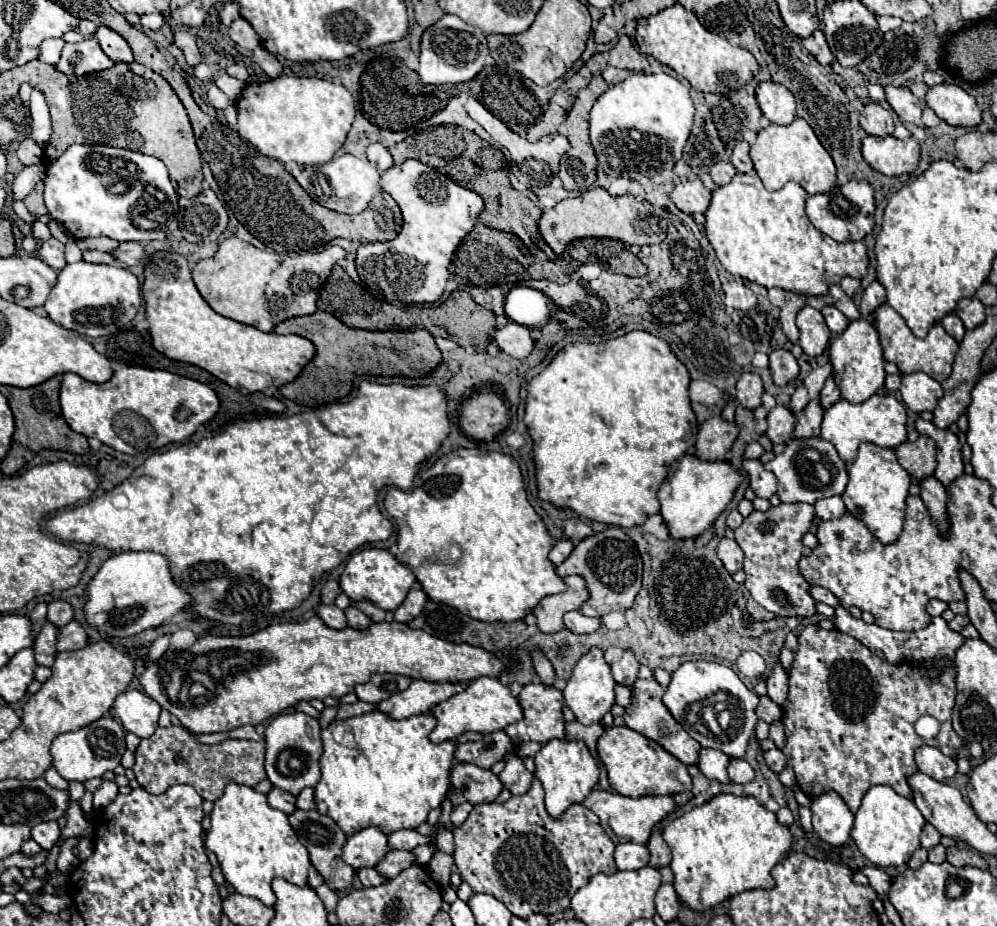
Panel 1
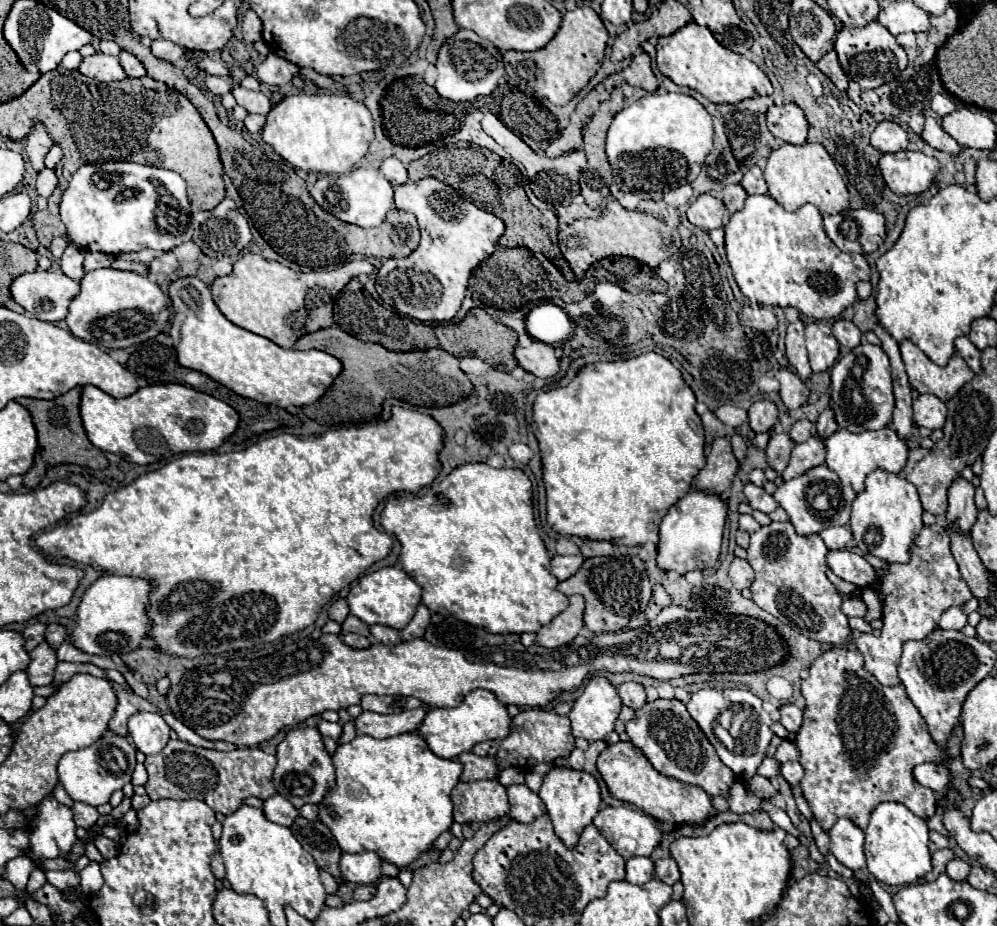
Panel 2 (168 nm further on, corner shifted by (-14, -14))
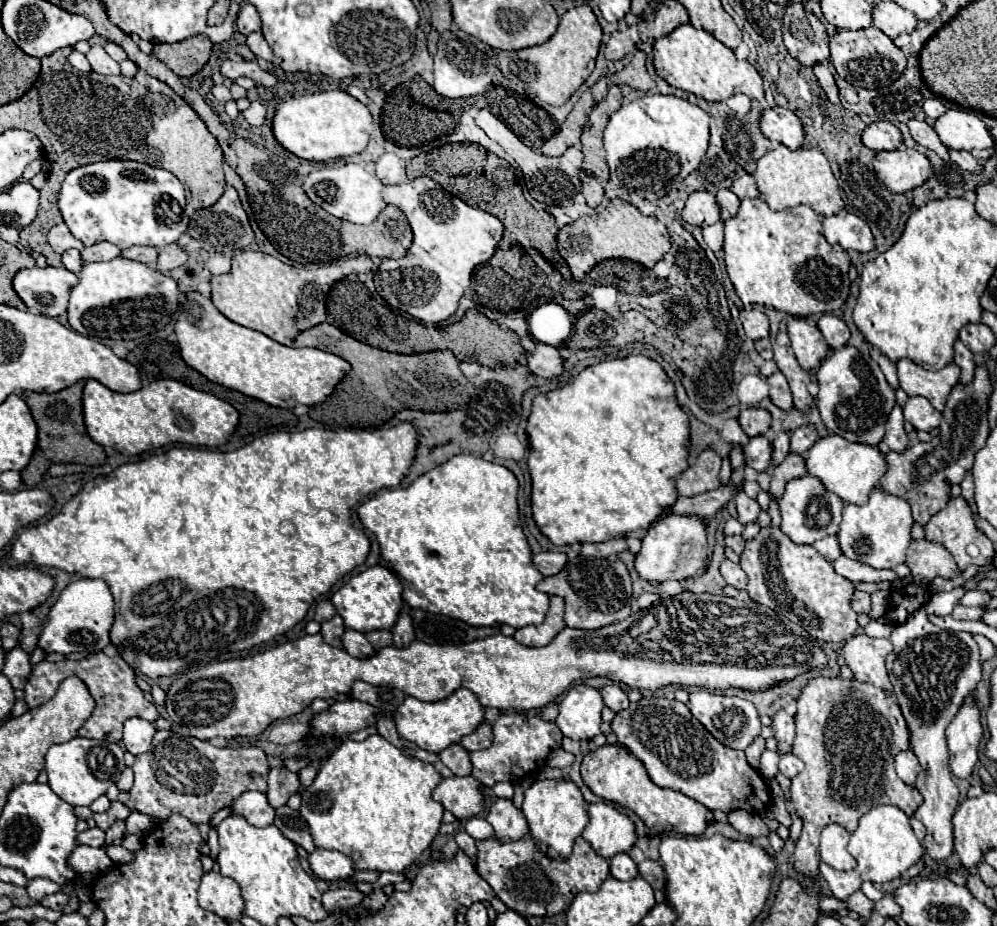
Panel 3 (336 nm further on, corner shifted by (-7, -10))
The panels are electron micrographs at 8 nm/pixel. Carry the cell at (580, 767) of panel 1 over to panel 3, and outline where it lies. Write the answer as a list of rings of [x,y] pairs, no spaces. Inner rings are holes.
[[[537,780],[525,790],[523,814],[529,822],[529,832],[537,840],[537,846],[553,858],[567,858],[573,850],[575,838],[585,830],[589,822],[587,802],[579,786],[571,780]]]

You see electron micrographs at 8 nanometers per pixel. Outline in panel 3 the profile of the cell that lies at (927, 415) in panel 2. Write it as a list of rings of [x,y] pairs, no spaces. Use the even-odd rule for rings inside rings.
[[[913,396],[907,400],[905,408],[903,408],[903,414],[905,414],[905,420],[909,424],[913,424],[915,430],[935,430],[941,422],[941,412],[937,412],[931,402],[923,396]]]

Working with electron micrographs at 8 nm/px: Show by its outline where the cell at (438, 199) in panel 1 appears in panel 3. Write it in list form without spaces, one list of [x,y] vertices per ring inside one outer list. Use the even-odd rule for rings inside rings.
[[[427,176],[409,180],[405,184],[395,184],[395,186],[385,186],[383,190],[383,200],[387,204],[397,206],[409,220],[413,228],[413,244],[407,250],[407,254],[399,260],[381,260],[379,270],[375,274],[375,284],[379,296],[395,310],[407,312],[413,318],[421,322],[443,322],[447,320],[459,304],[459,298],[464,295],[465,290],[471,284],[471,272],[477,264],[489,260],[497,248],[497,242],[503,236],[503,224],[493,216],[487,214],[479,208],[471,208],[463,200],[451,196],[447,190],[443,190],[437,182],[433,182]]]

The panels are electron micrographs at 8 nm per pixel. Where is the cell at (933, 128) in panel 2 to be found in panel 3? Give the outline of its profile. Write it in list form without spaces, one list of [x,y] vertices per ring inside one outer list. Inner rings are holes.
[[[947,148],[949,150],[949,158],[951,162],[955,162],[961,170],[969,170],[969,172],[979,172],[981,166],[979,162],[965,150],[953,150],[953,148]]]

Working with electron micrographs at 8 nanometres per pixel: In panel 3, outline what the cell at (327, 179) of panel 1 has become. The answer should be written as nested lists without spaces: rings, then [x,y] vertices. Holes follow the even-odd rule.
[[[345,164],[339,168],[315,170],[303,180],[303,190],[317,206],[353,224],[371,224],[387,206],[381,196],[383,182],[373,172],[365,170],[361,164]]]

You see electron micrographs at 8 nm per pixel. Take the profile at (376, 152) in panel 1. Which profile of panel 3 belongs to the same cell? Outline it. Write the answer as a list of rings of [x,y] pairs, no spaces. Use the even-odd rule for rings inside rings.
[[[383,154],[377,160],[377,176],[383,184],[401,184],[407,180],[405,162],[393,154]]]

